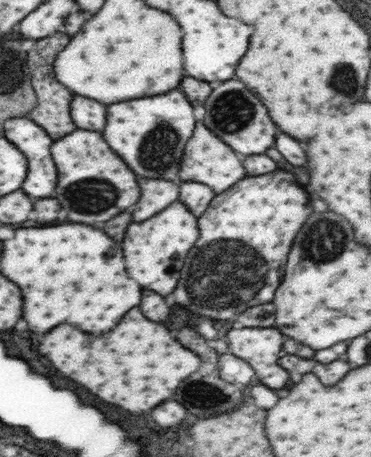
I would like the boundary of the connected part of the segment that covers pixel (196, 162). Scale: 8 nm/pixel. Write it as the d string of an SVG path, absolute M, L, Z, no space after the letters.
M199 121L199 127L195 127L195 139L187 143L183 181L199 181L215 193L221 193L243 177L245 171L235 153Z

